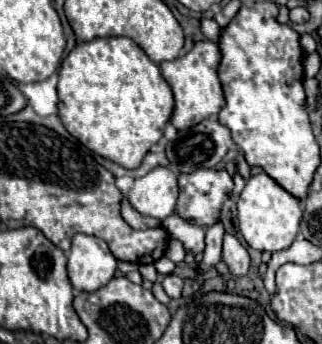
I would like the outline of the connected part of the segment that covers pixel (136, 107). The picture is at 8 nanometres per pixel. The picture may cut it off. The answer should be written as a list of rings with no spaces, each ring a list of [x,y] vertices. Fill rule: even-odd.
[[[125,36],[77,44],[61,64],[57,92],[59,118],[67,132],[123,168],[139,168],[149,148],[163,138],[161,130],[173,114],[173,92],[159,66]]]

